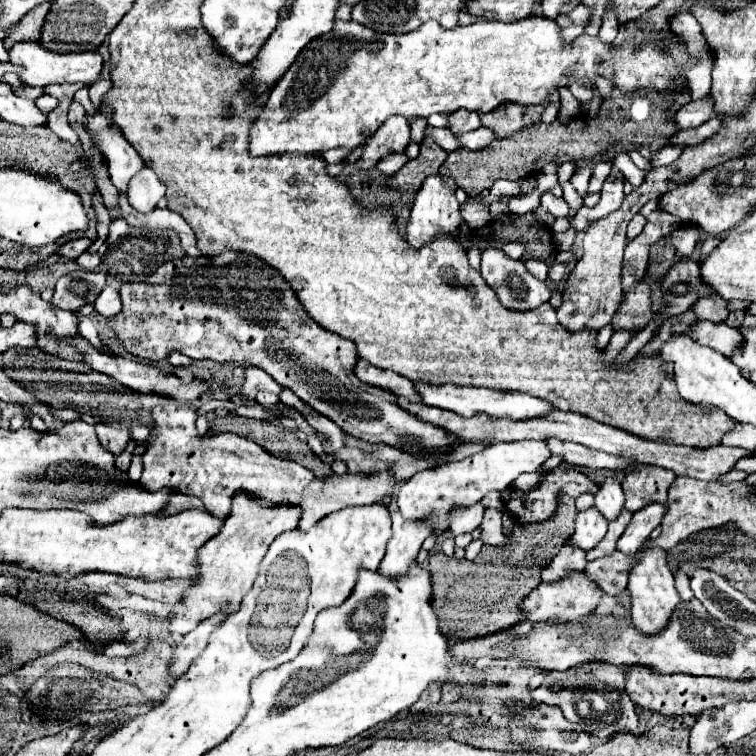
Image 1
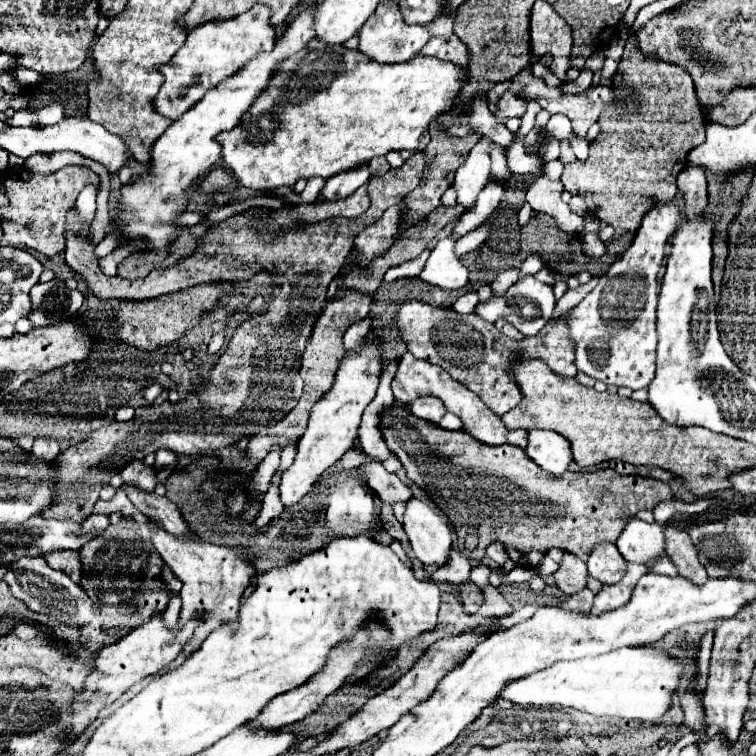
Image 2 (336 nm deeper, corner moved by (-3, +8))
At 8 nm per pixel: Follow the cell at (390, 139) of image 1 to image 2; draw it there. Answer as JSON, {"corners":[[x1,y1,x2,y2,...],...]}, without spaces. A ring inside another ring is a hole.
{"corners":[[365,162,363,166,357,166,349,172,341,172,333,178,327,180,325,188,321,190,319,194,319,200,325,202,325,200,333,200,333,196,337,198,347,198,349,194,353,194,359,186,363,186,367,180,371,178,371,172,369,172,369,162]]}

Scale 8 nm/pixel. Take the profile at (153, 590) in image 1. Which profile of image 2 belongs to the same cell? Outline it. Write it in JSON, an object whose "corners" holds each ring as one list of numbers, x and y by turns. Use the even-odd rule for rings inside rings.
{"corners":[[53,552,53,554,47,554,45,560,51,568,65,572,77,584,81,582,83,570,81,570,81,562,79,562,79,552]]}

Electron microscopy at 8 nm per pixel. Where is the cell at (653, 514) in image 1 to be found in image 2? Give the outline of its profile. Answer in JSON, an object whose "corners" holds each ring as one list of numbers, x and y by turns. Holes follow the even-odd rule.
{"corners":[[627,562,625,576,617,584,609,584,599,590,599,594,595,596,593,612,605,612,605,610,615,610,617,606,623,606,631,598,631,592,635,588,637,580,647,572,649,572,649,568,645,564]]}

